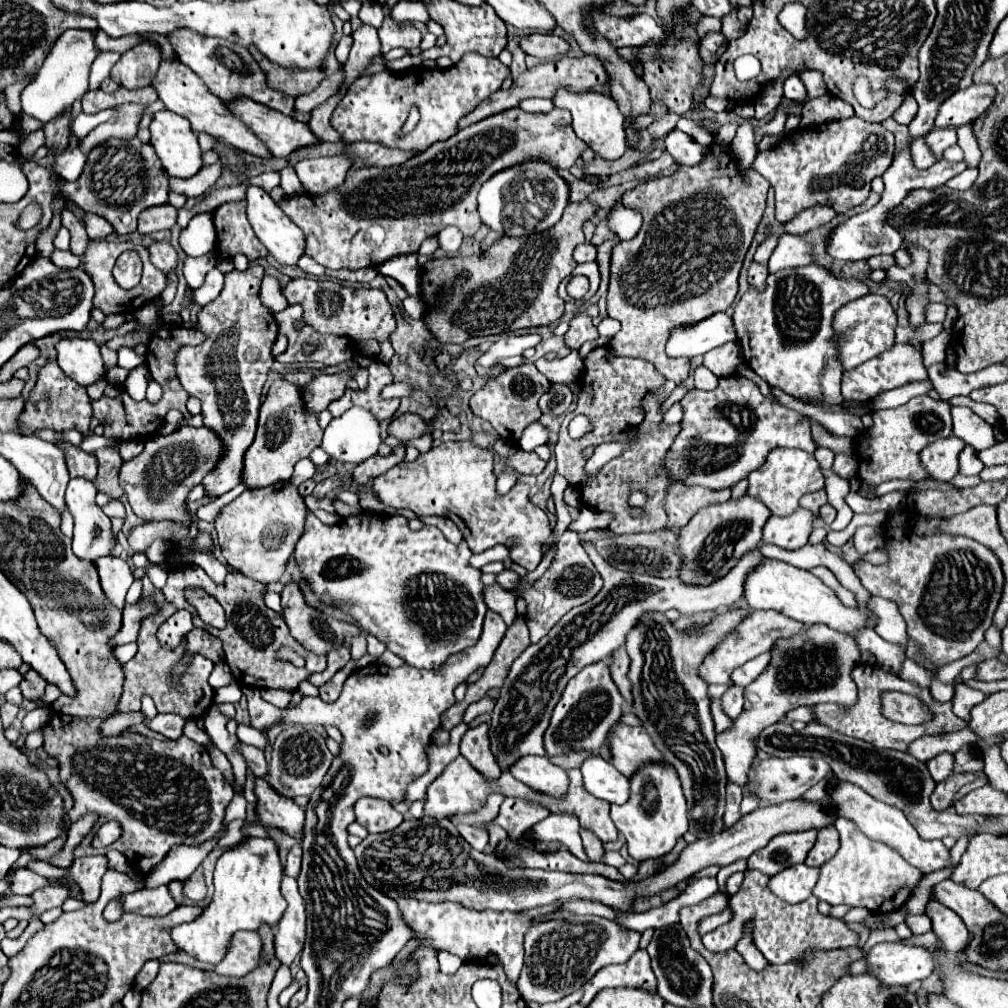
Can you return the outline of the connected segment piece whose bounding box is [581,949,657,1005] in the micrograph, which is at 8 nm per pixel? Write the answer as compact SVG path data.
M645 949L635 951L635 955L621 965L609 965L603 967L585 983L583 987L583 999L581 1005L587 1005L593 1001L593 997L605 989L605 987L625 987L625 989L645 989L655 991L655 975L649 967L649 957Z

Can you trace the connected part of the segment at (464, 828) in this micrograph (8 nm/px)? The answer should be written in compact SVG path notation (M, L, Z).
M459 823L457 829L459 829L461 837L463 837L463 839L473 847L473 849L483 851L483 849L487 847L487 843L489 843L489 835L487 835L485 831L475 829L475 827L471 827L471 825L463 825L463 823Z

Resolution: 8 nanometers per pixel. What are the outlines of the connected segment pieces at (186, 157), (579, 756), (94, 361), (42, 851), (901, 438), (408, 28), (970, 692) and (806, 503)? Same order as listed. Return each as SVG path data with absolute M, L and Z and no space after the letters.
M169 109L157 111L149 125L151 145L171 177L191 177L201 169L201 149L195 133L181 115Z
M567 753L567 755L561 755L561 757L551 757L549 761L551 763L555 763L555 765L559 765L561 769L573 769L573 767L581 767L581 763L583 763L583 759L585 757L589 757L591 753Z
M61 339L55 345L57 363L61 365L63 373L77 381L79 385L91 385L105 377L103 373L103 359L99 355L99 345L91 339Z
M61 829L61 835L57 839L49 841L49 843L45 843L41 847L27 847L27 849L23 849L23 853L29 853L29 855L39 857L39 859L51 859L51 857L61 853L61 849L63 849L63 845L67 841L67 833L67 830Z
M927 395L913 397L909 403L897 409L883 409L873 411L873 425L861 433L857 443L865 443L867 449L861 449L859 461L859 477L867 485L878 486L889 479L909 479L919 481L925 479L927 473L923 471L919 458L919 451L929 443L949 437L951 435L951 413L947 401L935 401Z
M387 17L379 29L379 39L381 39L381 49L385 49L385 53L395 47L415 49L421 43L421 33L413 25L395 23Z
M957 683L953 699L951 699L953 713L957 713L957 717L963 717L965 721L969 721L969 711L983 699L985 699L985 695L981 691L967 687L964 683Z
M817 491L817 493L805 495L805 497L801 499L801 507L805 507L805 509L813 511L815 519L819 517L819 507L821 507L821 505L825 505L825 503L827 503L827 495L825 495L825 491Z

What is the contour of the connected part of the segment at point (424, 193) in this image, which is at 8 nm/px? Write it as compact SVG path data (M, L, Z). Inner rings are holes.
M519 107L481 119L451 139L435 143L413 159L393 167L349 169L341 187L327 195L295 195L279 207L303 231L307 249L329 269L375 267L395 255L417 253L419 245L453 225L471 237L479 229L477 193L501 169L525 159L545 159L569 169L589 149L571 127L571 113L553 109L549 115L529 115Z

